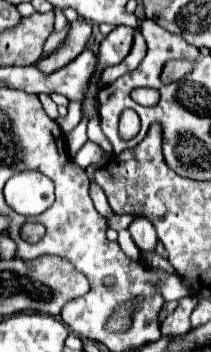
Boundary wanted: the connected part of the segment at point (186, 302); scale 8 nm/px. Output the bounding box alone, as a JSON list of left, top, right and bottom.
[161,296,195,334]

